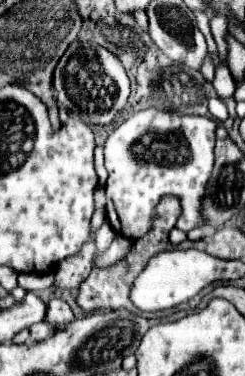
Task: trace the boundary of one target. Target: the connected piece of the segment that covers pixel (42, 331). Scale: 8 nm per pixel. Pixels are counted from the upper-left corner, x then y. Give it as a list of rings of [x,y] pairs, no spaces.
[[[36,323],[30,327],[30,341],[32,343],[44,341],[46,337],[50,337],[50,333],[52,333],[52,327],[48,323]]]

